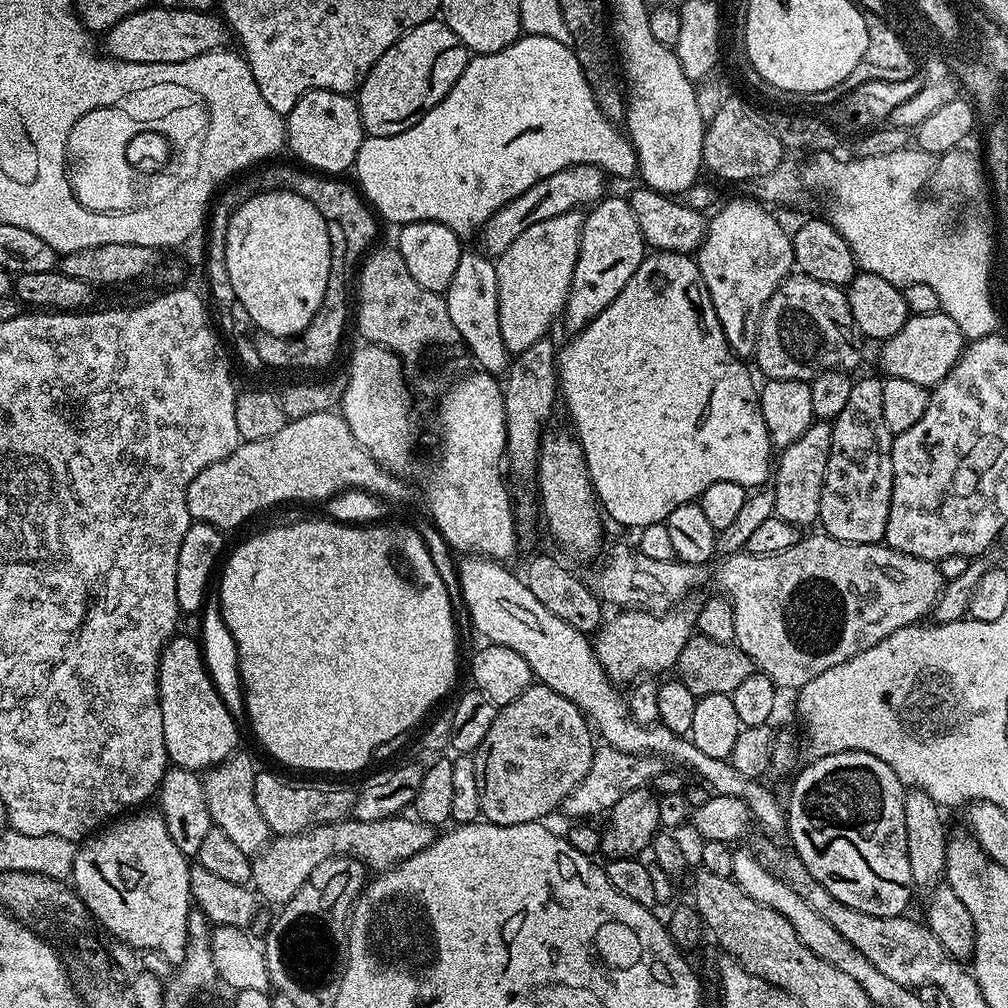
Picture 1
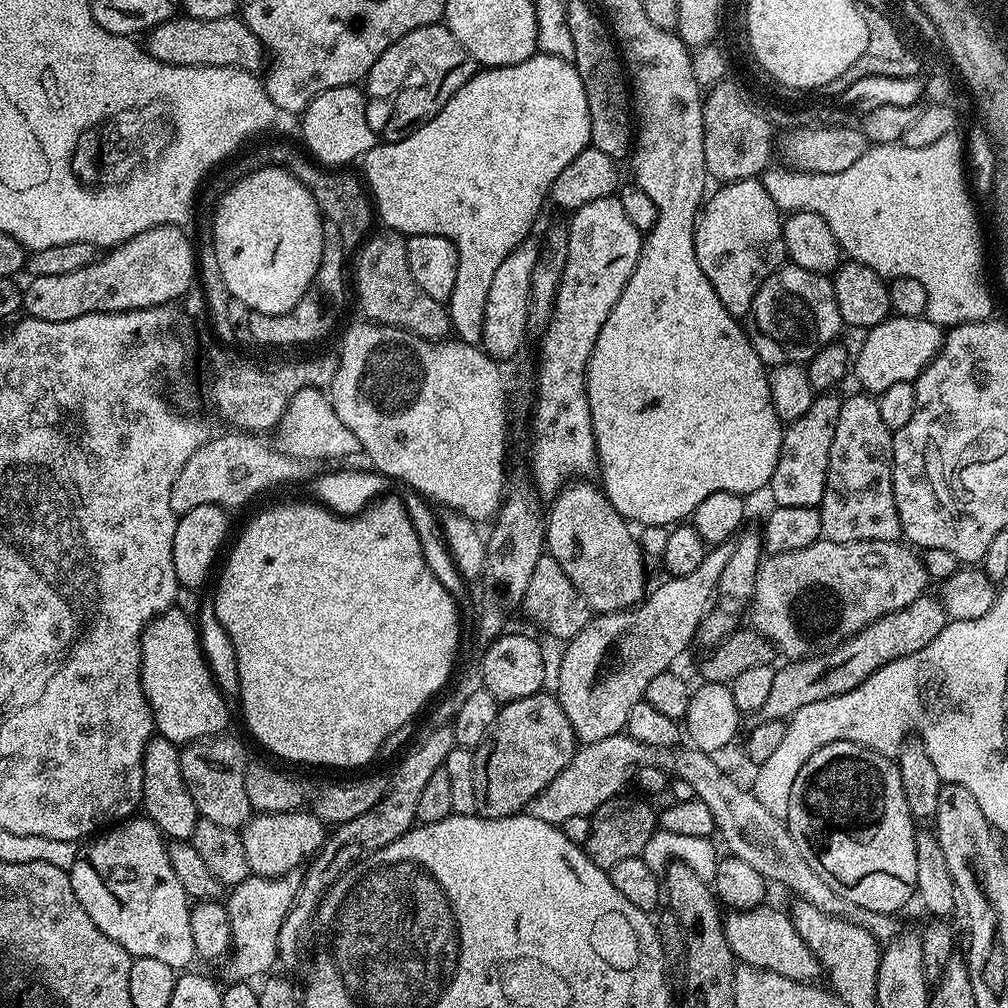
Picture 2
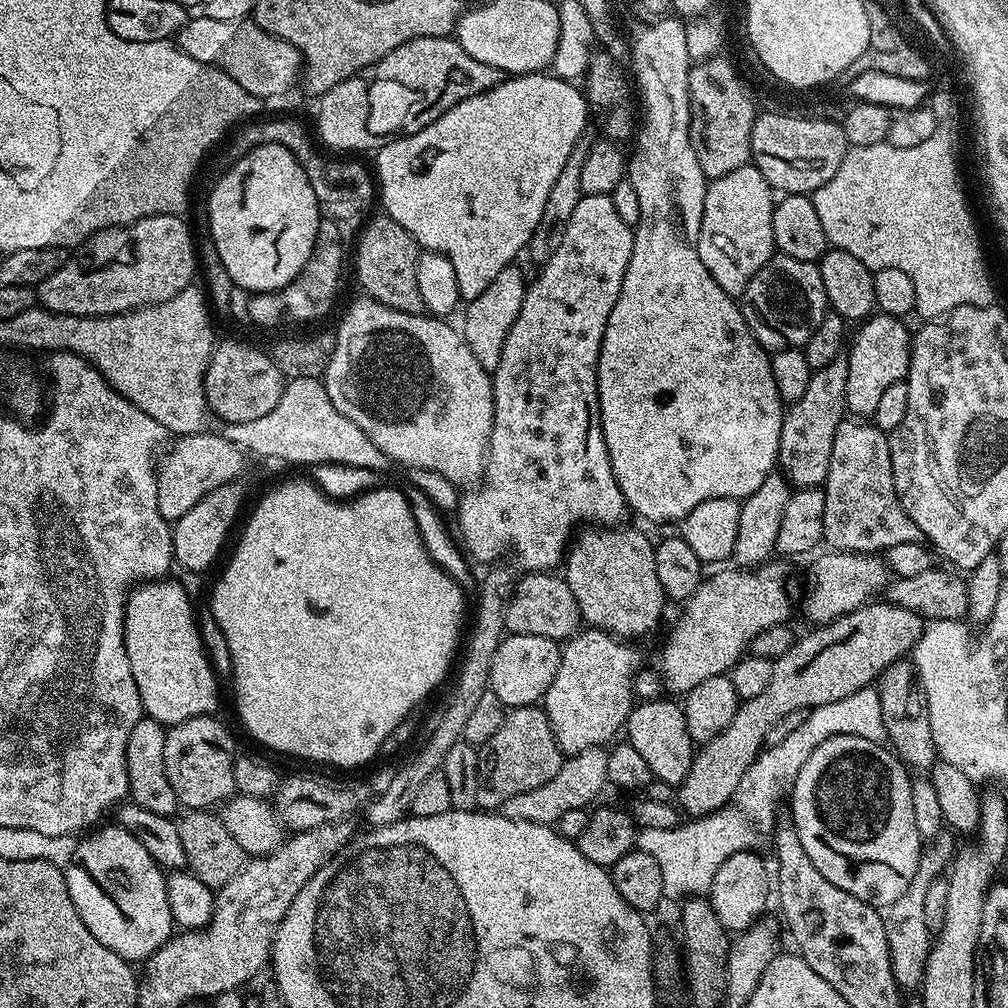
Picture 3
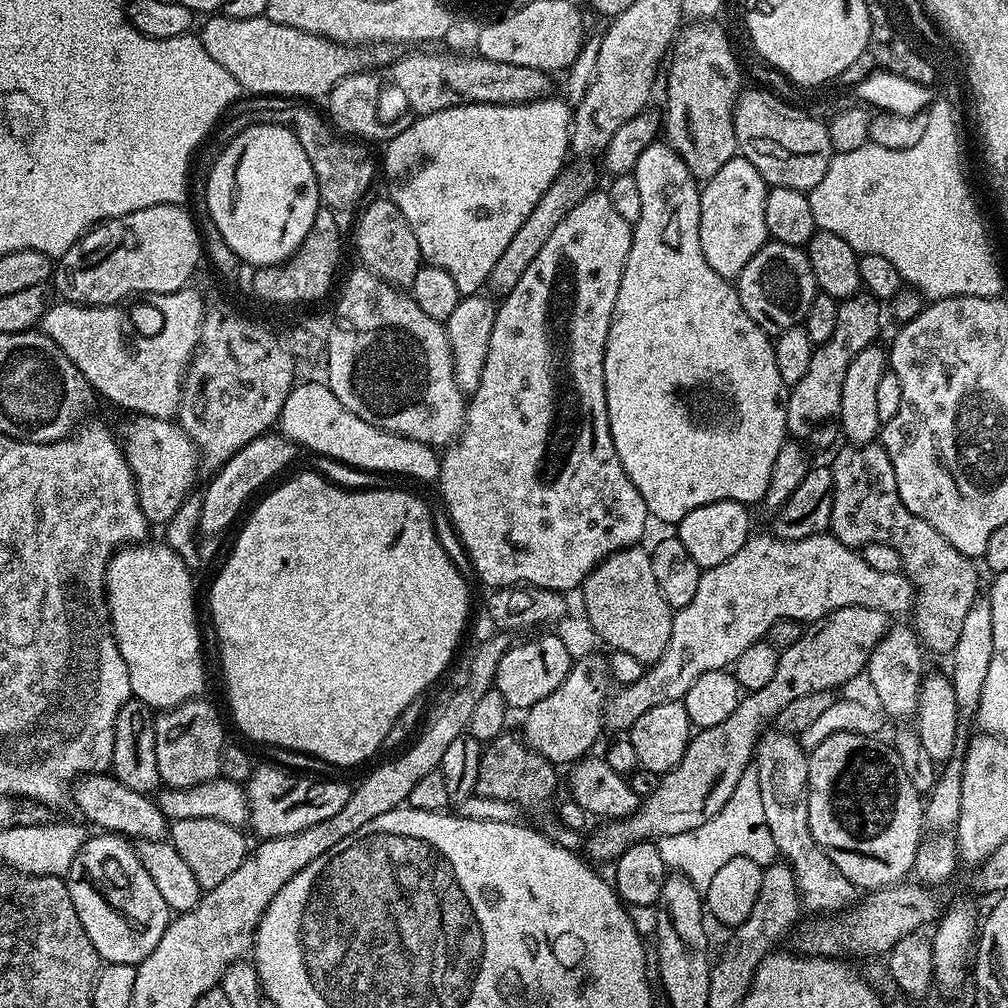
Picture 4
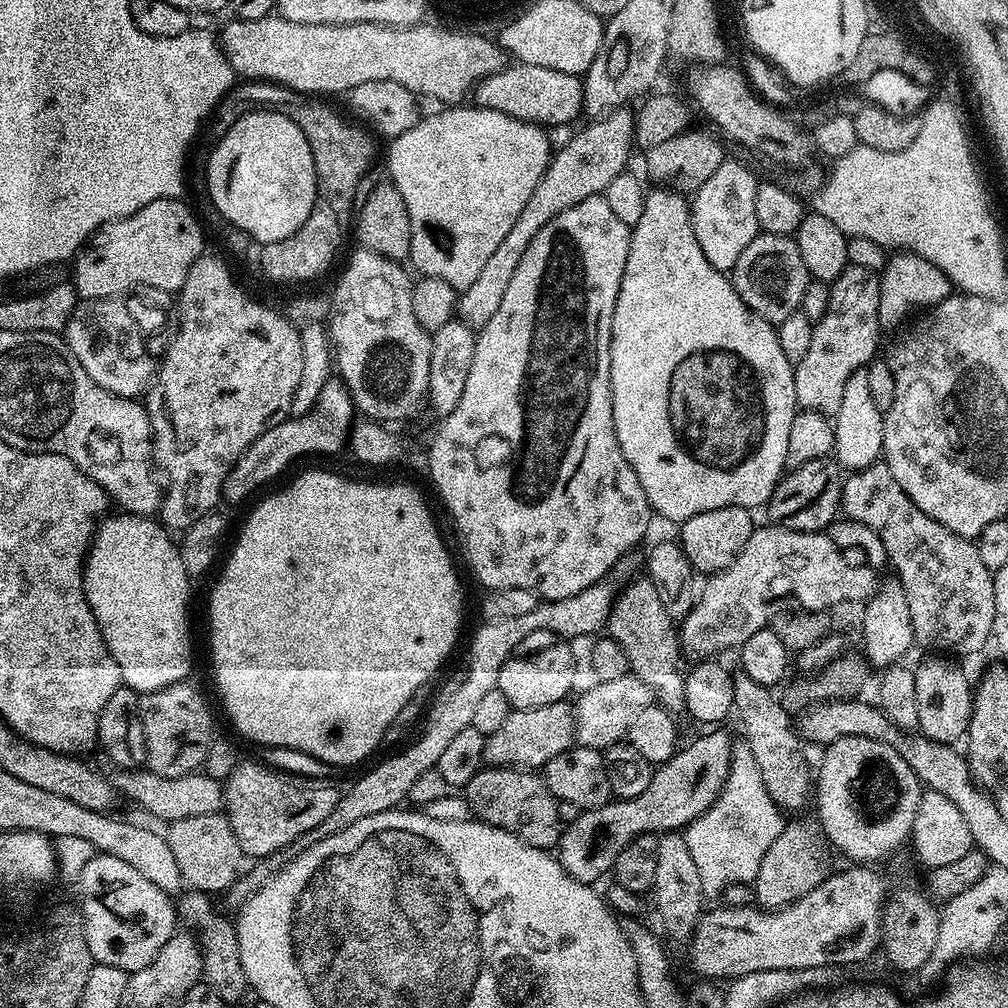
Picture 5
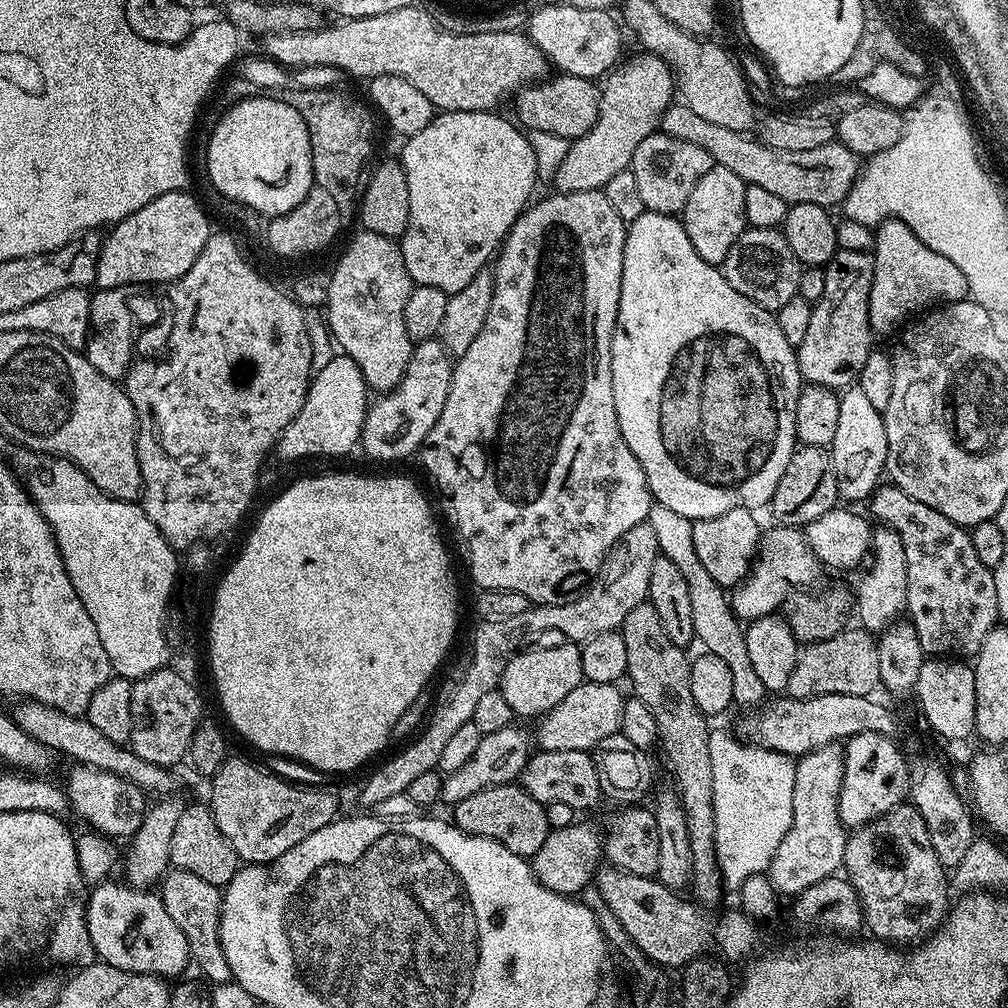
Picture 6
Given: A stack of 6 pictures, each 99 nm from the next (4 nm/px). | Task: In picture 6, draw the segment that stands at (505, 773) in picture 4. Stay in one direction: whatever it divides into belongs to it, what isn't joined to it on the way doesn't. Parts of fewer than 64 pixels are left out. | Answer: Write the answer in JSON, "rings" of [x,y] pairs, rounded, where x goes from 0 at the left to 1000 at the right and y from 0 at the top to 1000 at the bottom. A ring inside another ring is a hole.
{"rings":[[[515,777],[486,780],[474,788],[466,788],[457,798],[451,799],[450,816],[464,829],[477,829],[492,833],[502,843],[521,851],[527,851],[538,843],[538,835],[542,835],[546,824],[544,819],[544,804],[535,798]]]}

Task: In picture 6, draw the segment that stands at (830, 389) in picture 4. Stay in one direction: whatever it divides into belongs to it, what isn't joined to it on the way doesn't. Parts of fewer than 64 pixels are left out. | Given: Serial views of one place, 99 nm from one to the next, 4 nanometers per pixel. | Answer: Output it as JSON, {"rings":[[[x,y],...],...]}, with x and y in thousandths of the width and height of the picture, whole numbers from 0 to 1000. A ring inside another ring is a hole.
{"rings":[[[830,248],[817,266],[819,284],[815,296],[806,303],[800,335],[789,342],[795,374],[811,385],[836,387],[853,376],[855,362],[867,347],[863,323],[863,288],[867,280],[867,256],[864,250]]]}

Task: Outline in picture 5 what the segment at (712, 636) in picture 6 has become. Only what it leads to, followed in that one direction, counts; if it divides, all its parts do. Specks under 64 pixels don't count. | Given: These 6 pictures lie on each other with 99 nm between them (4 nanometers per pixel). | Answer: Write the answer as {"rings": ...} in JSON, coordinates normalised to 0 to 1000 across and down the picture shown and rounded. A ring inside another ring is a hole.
{"rings":[[[737,665],[727,670],[726,680],[728,710],[734,713],[738,721],[736,734],[742,740],[746,757],[752,760],[752,768],[756,768],[759,784],[764,788],[766,797],[779,807],[792,805],[801,794],[803,797],[808,770],[804,762],[802,766],[802,754],[798,751],[799,739],[788,721],[787,711],[774,699],[774,691],[767,684],[748,677],[748,673],[744,673],[744,669]]]}

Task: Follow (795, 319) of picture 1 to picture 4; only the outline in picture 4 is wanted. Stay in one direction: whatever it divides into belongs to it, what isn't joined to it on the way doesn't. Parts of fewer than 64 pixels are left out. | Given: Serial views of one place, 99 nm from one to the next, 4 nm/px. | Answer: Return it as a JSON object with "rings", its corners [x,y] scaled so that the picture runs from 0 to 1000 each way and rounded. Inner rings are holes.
{"rings":[[[763,237],[752,248],[752,252],[740,260],[728,285],[734,291],[740,312],[744,312],[754,326],[763,331],[773,331],[797,322],[804,308],[804,300],[808,300],[812,289],[801,249],[780,244],[780,240],[768,237]]]}

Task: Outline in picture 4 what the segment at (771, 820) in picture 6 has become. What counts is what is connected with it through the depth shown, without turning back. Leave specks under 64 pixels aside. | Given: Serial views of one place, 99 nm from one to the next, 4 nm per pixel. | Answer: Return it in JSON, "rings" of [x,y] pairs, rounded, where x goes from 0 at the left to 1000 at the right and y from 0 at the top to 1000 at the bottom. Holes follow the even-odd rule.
{"rings":[[[749,761],[740,764],[724,788],[724,796],[704,812],[692,823],[681,827],[656,829],[653,840],[657,847],[660,862],[680,869],[694,886],[698,887],[705,877],[708,867],[726,851],[746,852],[755,859],[761,859],[771,852],[768,831],[764,831],[764,819],[760,819],[756,808],[756,784],[752,784],[752,772]]]}

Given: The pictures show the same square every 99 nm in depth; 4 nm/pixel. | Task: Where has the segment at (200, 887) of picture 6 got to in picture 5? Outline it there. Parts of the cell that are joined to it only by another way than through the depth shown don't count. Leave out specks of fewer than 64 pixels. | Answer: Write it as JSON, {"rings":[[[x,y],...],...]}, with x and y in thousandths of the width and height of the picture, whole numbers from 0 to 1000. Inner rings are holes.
{"rings":[[[180,884],[177,889],[177,913],[184,922],[192,926],[198,938],[200,958],[202,959],[201,975],[206,976],[208,982],[213,982],[216,990],[220,990],[223,997],[230,998],[241,990],[242,984],[247,983],[246,971],[244,970],[244,962],[240,960],[240,950],[236,946],[234,918],[227,910],[225,913],[210,898],[210,893],[211,890],[205,885]]]}

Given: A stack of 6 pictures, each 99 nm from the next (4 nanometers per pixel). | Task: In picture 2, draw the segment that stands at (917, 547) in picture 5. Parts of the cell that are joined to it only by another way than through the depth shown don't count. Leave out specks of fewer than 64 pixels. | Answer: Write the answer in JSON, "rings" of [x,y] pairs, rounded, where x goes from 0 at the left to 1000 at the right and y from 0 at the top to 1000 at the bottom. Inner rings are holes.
{"rings":[[[852,391],[853,393],[837,393],[831,407],[831,423],[827,423],[827,438],[823,438],[823,458],[819,466],[819,482],[815,490],[815,498],[812,501],[813,513],[815,514],[816,535],[827,538],[859,538],[860,536],[887,536],[892,537],[895,529],[893,527],[893,515],[891,514],[891,502],[887,498],[887,482],[885,481],[885,430],[886,426],[875,419],[875,407],[873,398],[865,391]]]}

